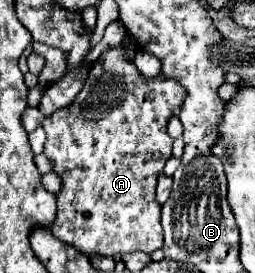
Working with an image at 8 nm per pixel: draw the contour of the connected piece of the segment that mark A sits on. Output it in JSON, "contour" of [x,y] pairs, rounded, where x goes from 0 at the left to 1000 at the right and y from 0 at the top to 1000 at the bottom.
{"contour":[[[455,168],[431,176],[424,190],[400,190],[392,212],[369,227],[369,242],[353,249],[329,322],[314,330],[314,344],[298,352],[290,381],[275,381],[267,396],[212,410],[204,432],[180,432],[165,447],[165,469],[180,476],[180,527],[173,527],[173,571],[212,601],[212,637],[243,659],[243,696],[220,711],[227,733],[227,784],[204,828],[204,857],[212,872],[243,879],[267,901],[290,901],[298,916],[314,916],[329,938],[361,938],[361,930],[392,930],[392,938],[447,938],[447,930],[494,930],[494,923],[573,923],[596,930],[612,916],[635,908],[643,879],[635,879],[635,828],[627,828],[627,747],[612,740],[612,659],[635,637],[635,615],[651,601],[651,586],[675,571],[675,505],[659,491],[659,440],[675,432],[675,403],[706,396],[722,381],[722,322],[698,300],[675,300],[675,286],[565,286],[541,249],[525,242],[525,227],[510,227],[494,212],[494,176],[486,168]]]}

